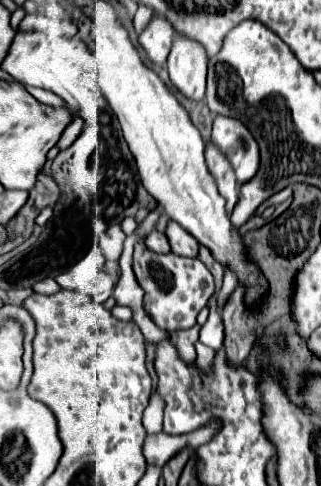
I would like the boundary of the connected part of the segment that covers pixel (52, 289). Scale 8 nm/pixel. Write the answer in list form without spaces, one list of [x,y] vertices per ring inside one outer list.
[[[48,278],[48,280],[40,280],[34,284],[34,292],[38,294],[56,294],[60,290],[58,282],[54,278]]]

